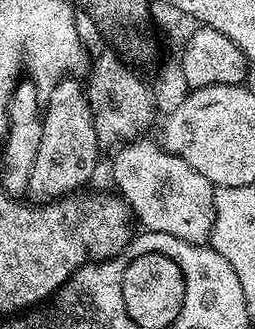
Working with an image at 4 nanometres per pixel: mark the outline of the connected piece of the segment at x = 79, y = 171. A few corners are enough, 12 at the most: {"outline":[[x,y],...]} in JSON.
{"outline":[[63,77],[45,95],[27,195],[82,192],[101,144],[85,87]]}

